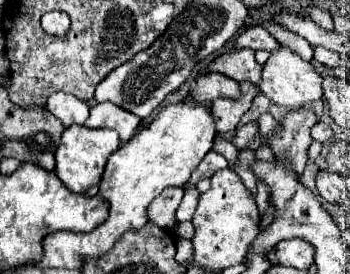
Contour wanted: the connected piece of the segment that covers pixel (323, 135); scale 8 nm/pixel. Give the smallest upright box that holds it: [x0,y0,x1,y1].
[311,122,333,142]

